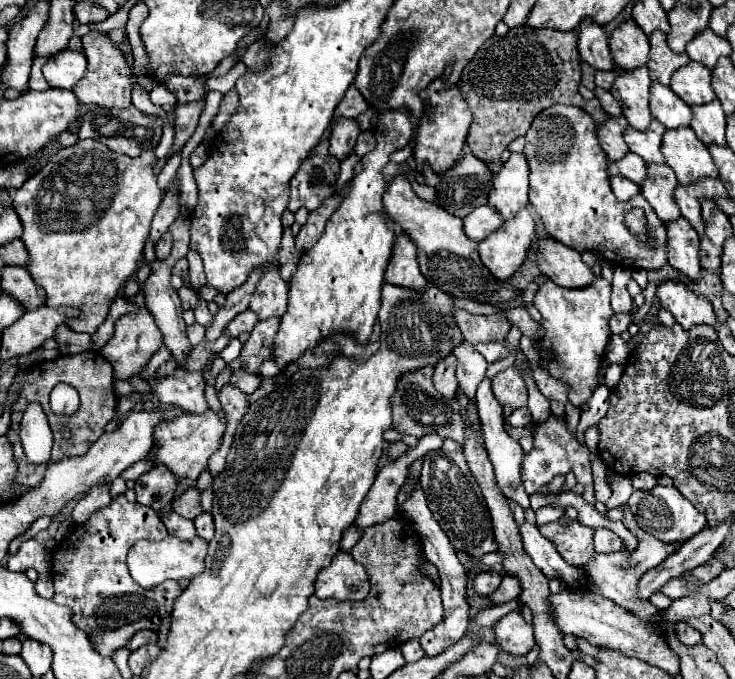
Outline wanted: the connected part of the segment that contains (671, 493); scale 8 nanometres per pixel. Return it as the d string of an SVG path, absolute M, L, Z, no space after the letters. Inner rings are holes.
M654 486L648 492L634 490L634 494L628 500L628 506L644 532L668 544L686 542L706 526L706 516L698 508L694 508L692 502L686 500L674 486Z

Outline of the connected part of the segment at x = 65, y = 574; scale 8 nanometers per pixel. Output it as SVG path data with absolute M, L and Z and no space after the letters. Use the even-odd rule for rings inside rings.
M124 494L112 498L112 504L96 510L84 524L76 524L72 534L64 538L58 550L52 550L52 600L70 608L72 622L88 634L94 648L112 658L112 654L126 646L138 630L158 630L160 620L166 618L182 588L178 582L162 582L156 588L144 590L138 586L126 566L126 554L136 540L162 540L168 532L160 522L160 516L138 502L128 502ZM68 560L68 566L62 564Z

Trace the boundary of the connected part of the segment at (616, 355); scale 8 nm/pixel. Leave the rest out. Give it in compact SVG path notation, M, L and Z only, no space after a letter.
M612 335L606 346L606 359L610 363L626 364L629 355L626 342L619 335Z

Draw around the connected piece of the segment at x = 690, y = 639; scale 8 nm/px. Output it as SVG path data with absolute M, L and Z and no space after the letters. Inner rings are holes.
M678 622L678 624L674 626L674 632L676 632L676 636L678 636L678 640L680 640L682 644L694 646L694 644L702 642L702 634L700 634L696 628L692 628L690 624L686 624L686 622Z

